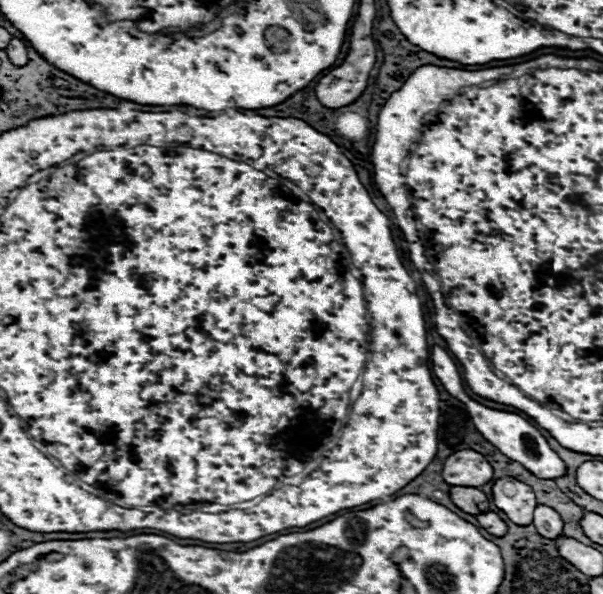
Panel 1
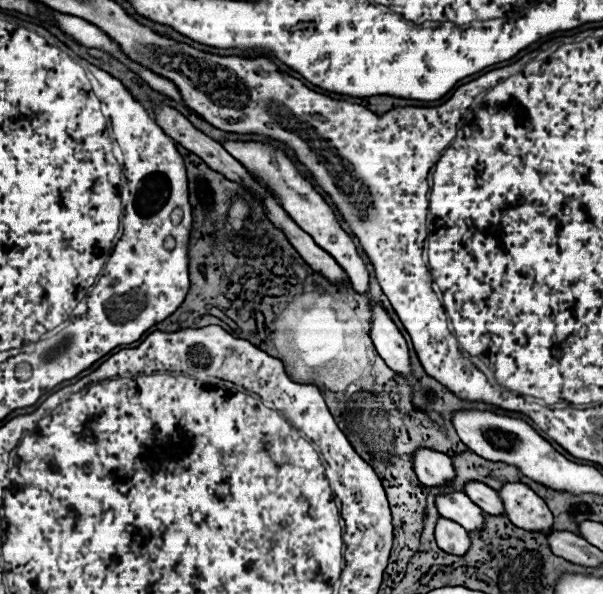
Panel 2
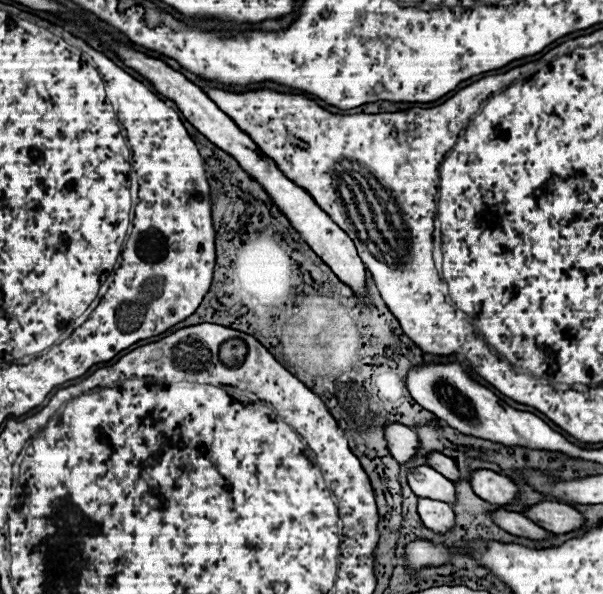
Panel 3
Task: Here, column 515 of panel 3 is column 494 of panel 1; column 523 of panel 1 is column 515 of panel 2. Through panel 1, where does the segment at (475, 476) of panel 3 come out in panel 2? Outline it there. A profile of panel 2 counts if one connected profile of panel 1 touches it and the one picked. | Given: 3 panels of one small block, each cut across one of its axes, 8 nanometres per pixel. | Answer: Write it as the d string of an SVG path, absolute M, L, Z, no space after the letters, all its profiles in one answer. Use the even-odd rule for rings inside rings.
M508 482L498 490L498 494L504 512L514 526L544 534L552 532L552 512L532 488L522 482Z

